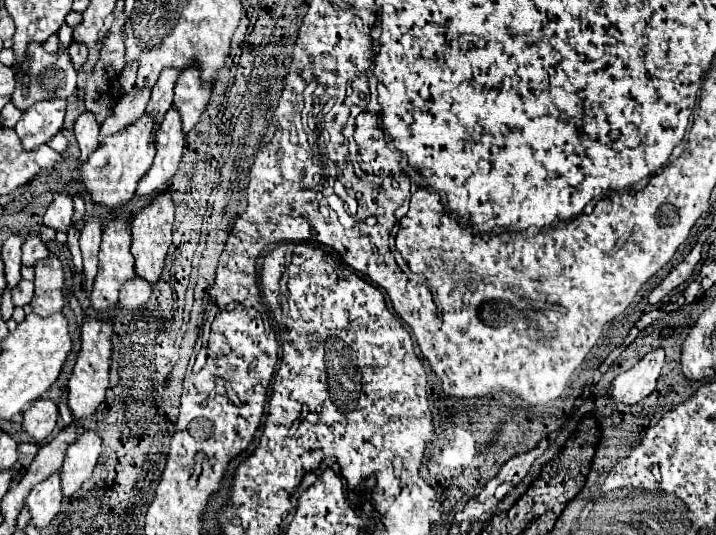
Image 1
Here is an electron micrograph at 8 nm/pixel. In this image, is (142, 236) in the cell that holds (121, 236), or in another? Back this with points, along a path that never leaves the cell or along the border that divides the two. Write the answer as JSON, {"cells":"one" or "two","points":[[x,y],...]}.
{"cells":"two","points":[[129,221],[132,230],[132,243],[130,252],[131,255],[133,255],[134,257],[134,268],[136,276]]}

